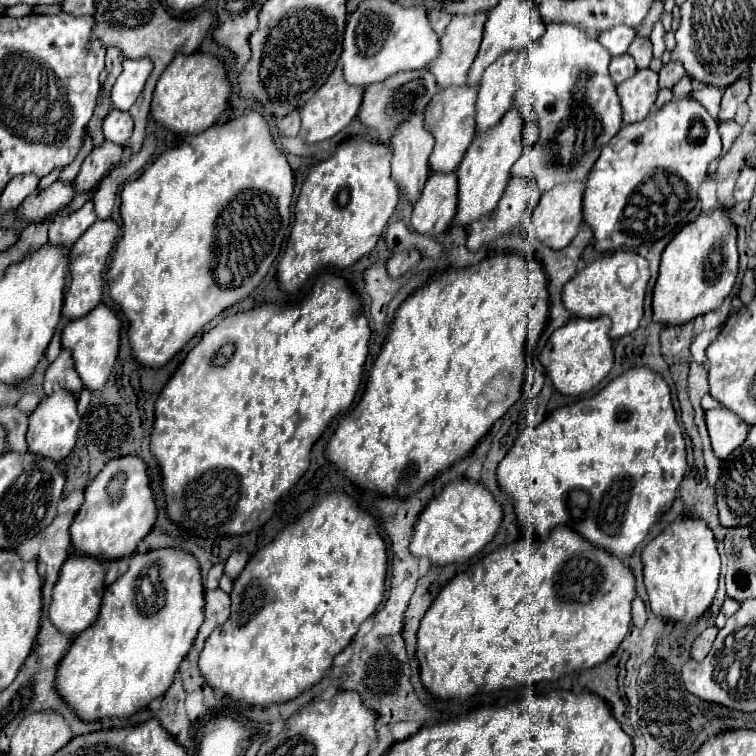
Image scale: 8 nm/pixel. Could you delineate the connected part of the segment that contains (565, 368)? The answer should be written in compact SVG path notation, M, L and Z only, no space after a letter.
M574 317L566 327L558 327L546 347L540 353L540 361L546 367L554 387L562 395L582 395L590 389L594 389L612 369L614 363L614 349L612 349L612 339L608 337L610 331L610 319L606 317L596 317L596 319L582 319Z

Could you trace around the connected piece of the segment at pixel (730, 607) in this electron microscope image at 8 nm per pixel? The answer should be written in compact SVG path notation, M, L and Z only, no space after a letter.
M726 597L726 601L722 603L722 609L720 609L718 617L716 617L716 627L718 627L718 629L722 629L722 627L726 625L726 619L728 619L730 615L734 615L734 613L738 611L738 607L740 607L740 601Z

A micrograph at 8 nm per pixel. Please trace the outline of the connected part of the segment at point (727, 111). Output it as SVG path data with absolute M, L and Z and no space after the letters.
M738 79L730 87L726 87L724 95L722 95L722 109L718 113L718 123L734 119L738 105L746 101L748 93L750 93L750 81L748 79Z

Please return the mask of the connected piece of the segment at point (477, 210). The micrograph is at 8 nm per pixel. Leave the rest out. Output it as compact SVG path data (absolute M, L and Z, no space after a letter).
M510 109L498 127L492 131L486 131L484 135L476 135L472 145L468 147L464 159L460 161L456 175L458 175L458 209L454 215L454 221L468 227L474 221L490 215L494 207L498 205L508 181L510 181L510 169L524 153L522 147L522 129L524 119L518 109Z

